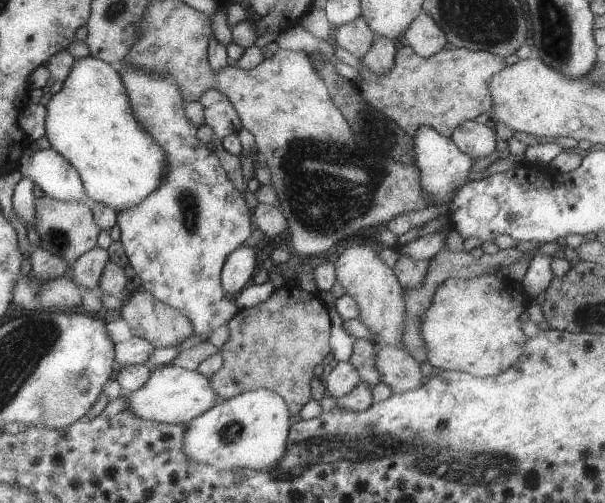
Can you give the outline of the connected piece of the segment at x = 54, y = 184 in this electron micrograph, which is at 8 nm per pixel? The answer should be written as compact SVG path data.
M24 147L16 170L39 186L45 196L60 201L85 199L77 171L53 149L31 151Z

